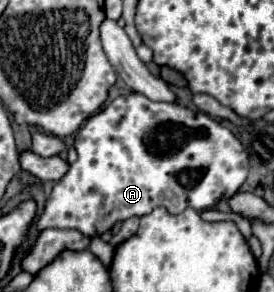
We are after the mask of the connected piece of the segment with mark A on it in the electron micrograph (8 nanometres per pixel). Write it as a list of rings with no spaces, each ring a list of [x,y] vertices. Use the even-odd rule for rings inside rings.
[[[133,92],[133,94],[127,94],[127,96],[115,98],[115,100],[109,102],[99,114],[91,116],[91,118],[79,128],[79,132],[77,132],[75,150],[77,150],[79,158],[77,158],[75,164],[69,166],[69,172],[53,186],[53,192],[51,192],[47,204],[45,204],[45,210],[41,212],[41,216],[39,216],[37,222],[35,222],[37,230],[45,230],[45,228],[61,228],[61,230],[63,230],[63,228],[75,228],[75,230],[79,230],[81,234],[93,238],[93,236],[101,236],[103,232],[111,230],[111,228],[115,226],[115,222],[127,220],[127,218],[131,218],[131,216],[149,214],[149,212],[151,212],[155,206],[159,206],[159,204],[163,204],[163,206],[165,206],[169,212],[173,212],[173,214],[177,214],[177,212],[181,212],[181,210],[185,210],[185,208],[195,208],[197,212],[203,212],[205,208],[213,208],[221,198],[229,198],[231,194],[235,194],[235,192],[241,188],[241,184],[245,182],[245,178],[247,178],[247,166],[249,166],[249,164],[247,164],[247,152],[245,152],[245,148],[241,146],[241,142],[233,136],[233,132],[231,132],[229,128],[221,126],[217,120],[213,120],[211,116],[207,116],[207,114],[203,114],[203,112],[193,112],[193,110],[189,110],[189,108],[185,108],[185,106],[175,104],[175,102],[153,102],[153,100],[149,100],[147,96],[143,96],[143,94],[139,94],[139,92]],[[181,172],[187,172],[187,176],[189,176],[189,184],[187,184],[187,186],[183,186],[183,184],[179,182],[179,174],[181,174]]]

